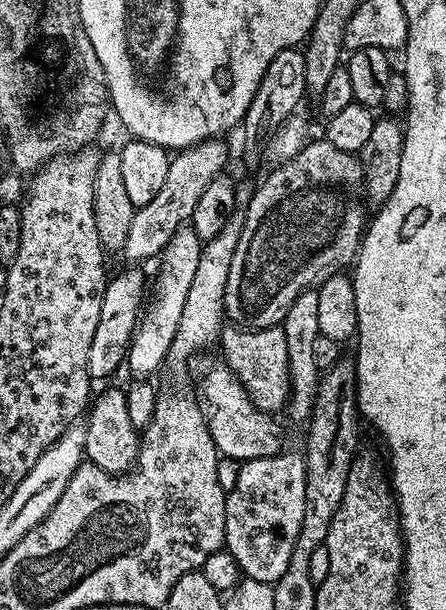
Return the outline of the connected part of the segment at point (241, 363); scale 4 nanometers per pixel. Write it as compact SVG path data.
M232 323L222 328L219 338L224 364L241 380L247 395L265 413L276 414L289 403L289 363L287 339L280 327L247 329Z

